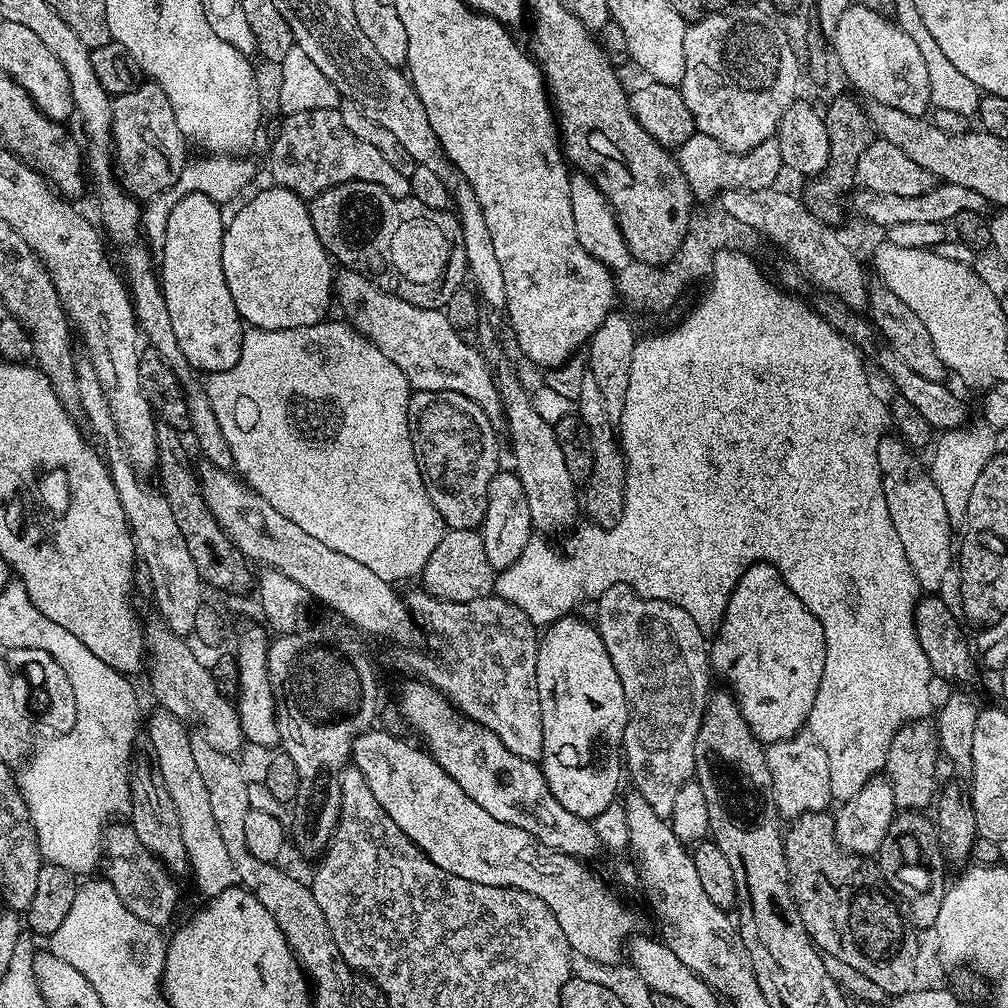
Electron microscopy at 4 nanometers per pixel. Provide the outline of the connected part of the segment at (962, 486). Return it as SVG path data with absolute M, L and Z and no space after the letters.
M983 422L971 424L941 431L931 449L931 452L933 451L932 464L930 463L932 481L934 486L938 486L938 494L942 494L946 514L949 515L954 528L963 527L967 523L966 511L978 474L982 474L986 462L990 462L990 458L997 455L998 452L995 440L997 437L992 429Z

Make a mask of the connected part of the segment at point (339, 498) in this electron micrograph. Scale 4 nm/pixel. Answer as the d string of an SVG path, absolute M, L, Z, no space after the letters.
M333 318L325 319L323 324L314 326L302 326L294 330L262 330L261 328L249 327L244 334L242 342L242 354L238 362L225 372L214 372L207 377L206 391L208 397L212 399L212 409L218 418L218 426L222 426L222 434L230 446L232 463L235 471L239 473L245 484L250 488L255 488L258 495L266 498L278 514L286 514L298 530L306 530L306 534L318 538L325 546L330 546L330 550L338 550L338 554L347 554L349 558L354 558L354 562L362 562L362 566L374 570L378 578L389 582L396 580L408 580L411 576L419 577L423 573L426 562L430 554L434 554L434 546L442 542L446 525L444 519L439 514L434 514L435 506L430 506L430 494L420 496L420 487L425 484L424 480L412 480L412 464L398 464L416 456L392 456L392 444L412 438L412 436L388 436L388 428L384 428L382 418L390 412L394 412L402 400L408 400L410 395L410 385L406 374L378 350L364 336L355 334L347 323L339 324Z

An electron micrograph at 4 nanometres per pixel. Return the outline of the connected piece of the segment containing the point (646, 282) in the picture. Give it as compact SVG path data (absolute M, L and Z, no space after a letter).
M716 206L713 210L697 215L688 228L686 238L682 246L667 262L655 267L653 264L644 263L641 260L631 259L629 264L618 270L615 275L617 293L632 304L647 308L652 312L664 312L672 307L683 292L686 282L700 274L707 275L712 265L713 258L723 251L735 251L743 249L746 242L755 239L756 233L745 223L739 222L738 218L722 212Z

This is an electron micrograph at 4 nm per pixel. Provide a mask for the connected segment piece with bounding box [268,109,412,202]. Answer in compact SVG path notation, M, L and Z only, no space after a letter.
M337 109L302 110L285 115L281 120L268 152L268 164L276 179L273 181L279 187L298 194L306 202L334 186L355 180L382 186L394 198L412 195L411 179L394 170L370 142L362 142L362 138L355 136L346 122L342 122L342 114Z

